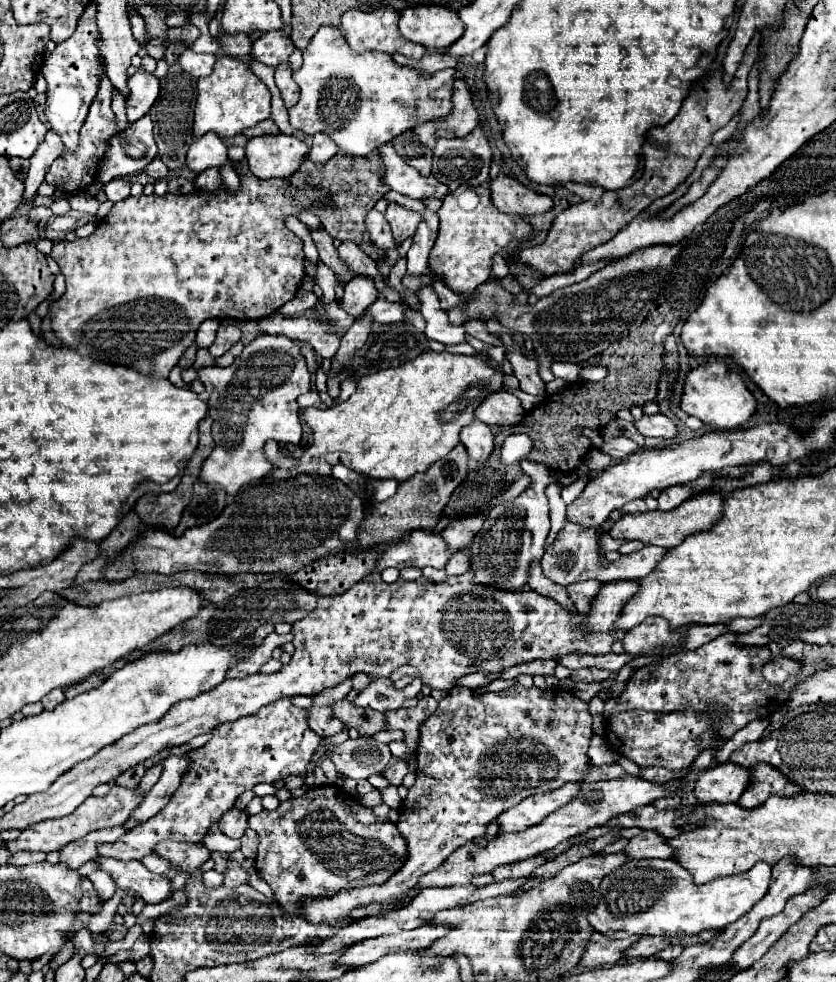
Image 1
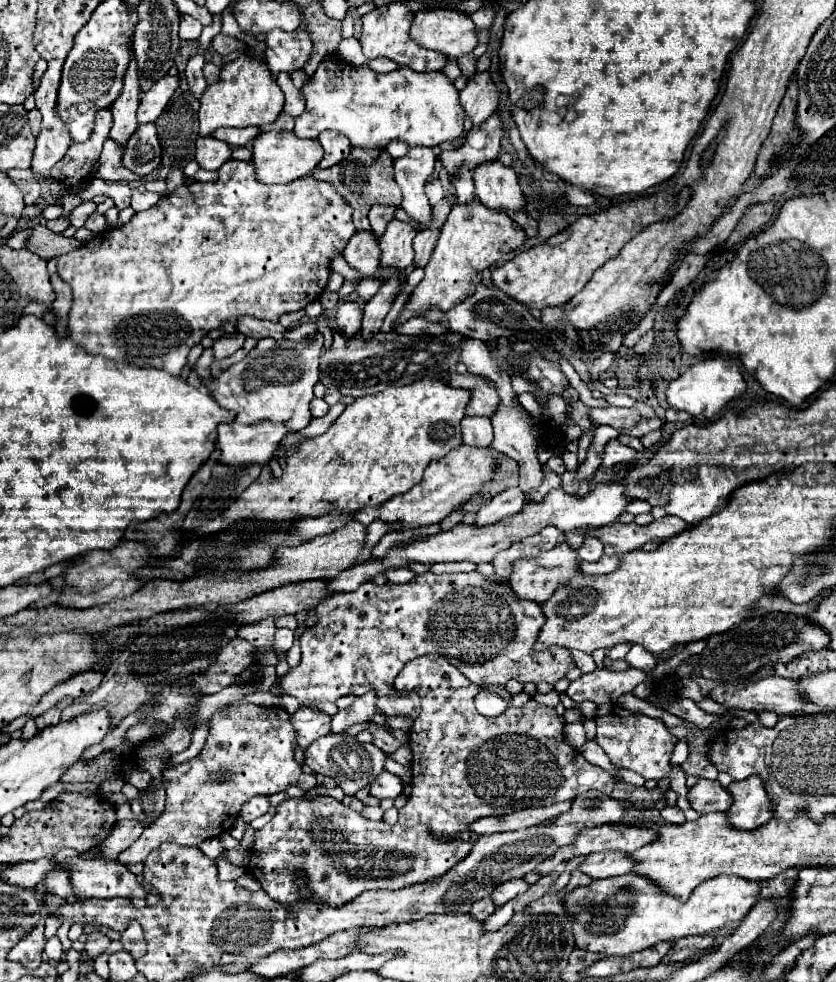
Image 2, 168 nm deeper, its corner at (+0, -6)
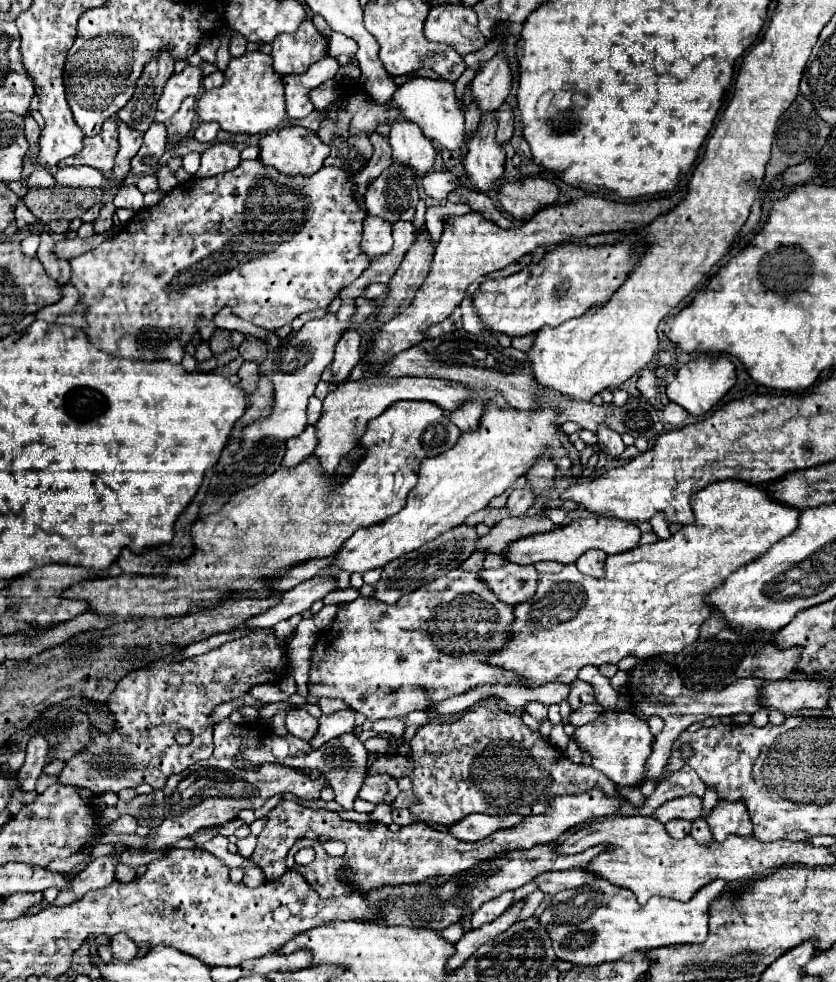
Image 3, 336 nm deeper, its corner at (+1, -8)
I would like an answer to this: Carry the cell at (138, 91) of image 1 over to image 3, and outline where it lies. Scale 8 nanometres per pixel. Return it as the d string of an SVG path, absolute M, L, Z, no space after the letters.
M186 65L180 73L174 73L168 79L168 83L164 85L164 93L158 101L154 121L166 123L168 119L172 119L172 115L180 109L180 105L186 97L196 97L200 93L202 78L203 74L200 73L200 67L192 67L192 65Z

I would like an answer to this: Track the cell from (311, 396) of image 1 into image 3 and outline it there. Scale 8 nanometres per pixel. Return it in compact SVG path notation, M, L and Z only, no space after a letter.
M310 397L310 403L308 403L308 423L316 423L320 419L320 413L322 413L322 401L318 397Z

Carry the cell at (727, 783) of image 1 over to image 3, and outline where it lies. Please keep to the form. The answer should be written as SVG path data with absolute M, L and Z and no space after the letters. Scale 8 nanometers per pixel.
M688 795L688 797L678 797L678 799L672 799L668 803L664 803L662 807L658 807L654 811L652 817L656 817L660 823L668 823L672 819L696 819L700 817L702 813L702 799L694 797L694 795Z

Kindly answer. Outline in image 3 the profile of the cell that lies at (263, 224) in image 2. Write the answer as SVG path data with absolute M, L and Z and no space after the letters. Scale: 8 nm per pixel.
M254 159L254 161L242 161L234 171L228 171L222 175L214 175L206 179L192 177L190 181L180 183L176 189L172 189L156 207L138 211L134 219L116 237L104 241L94 251L88 251L76 259L70 259L70 265L72 265L70 281L76 285L80 299L86 307L90 343L102 349L104 353L116 355L116 357L180 363L186 343L198 331L196 321L200 317L212 319L222 307L232 307L234 315L266 331L274 331L278 327L290 325L298 315L306 311L328 309L328 305L338 297L338 293L344 287L348 287L354 279L358 279L364 273L364 269L370 265L366 253L360 249L362 221L366 215L368 211L366 211L364 201L356 201L356 183L352 181L352 173L336 169L336 167L322 167L318 173L308 175L308 177L300 177L300 175L292 177L292 175L278 173L276 169L264 165L260 159Z

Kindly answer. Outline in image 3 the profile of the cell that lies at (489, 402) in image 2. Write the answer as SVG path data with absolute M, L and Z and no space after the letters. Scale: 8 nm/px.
M368 377L364 381L346 381L334 387L324 399L324 409L320 421L314 425L318 435L318 445L314 449L314 457L324 475L332 475L342 461L342 457L362 439L366 433L366 425L370 419L382 415L390 405L402 399L418 399L436 403L444 411L454 411L462 401L470 399L470 393L464 385L456 381L440 381L440 379L422 379L422 377Z

